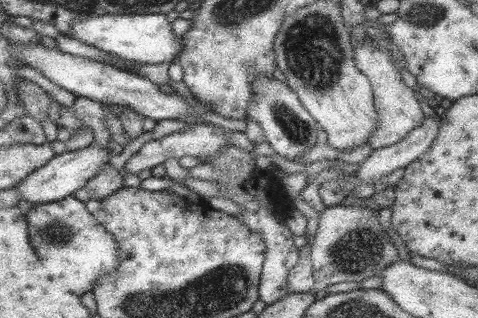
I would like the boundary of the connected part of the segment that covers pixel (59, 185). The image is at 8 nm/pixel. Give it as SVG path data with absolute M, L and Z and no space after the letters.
M91 145L90 147L81 149L80 151L64 152L62 155L56 155L47 161L45 165L21 180L16 187L16 193L19 198L28 200L29 203L44 204L61 201L67 196L73 196L74 193L81 189L95 174L99 173L99 169L105 164L109 164L109 159L116 154L119 149L107 149Z

